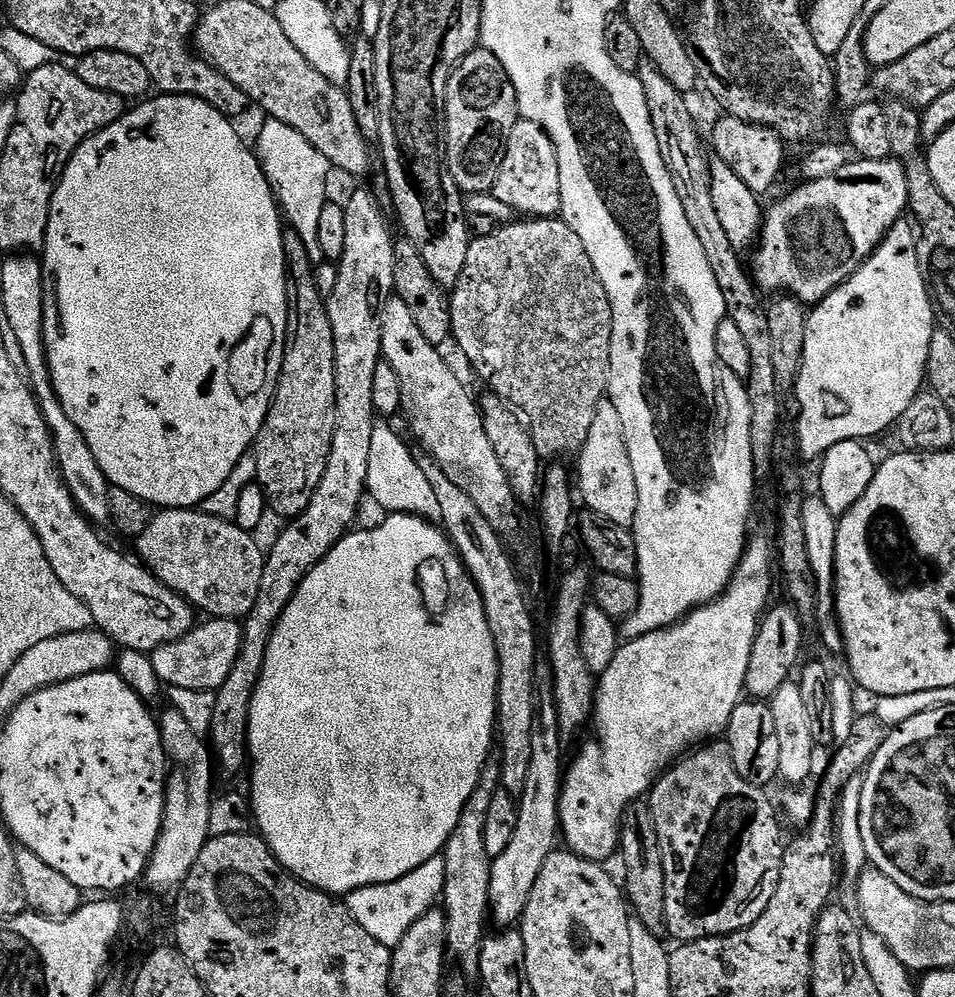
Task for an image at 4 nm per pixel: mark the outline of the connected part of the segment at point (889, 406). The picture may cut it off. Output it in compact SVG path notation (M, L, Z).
M901 218L893 228L884 237L884 240L878 245L868 260L859 268L853 276L842 286L838 286L829 296L820 301L808 312L808 321L806 322L806 342L804 343L804 353L802 354L802 366L796 379L794 395L796 395L796 404L800 407L800 417L796 420L796 440L800 443L800 452L806 459L812 460L823 457L824 453L836 446L840 442L855 440L868 442L871 436L880 436L888 427L899 425L902 414L906 414L906 409L910 407L910 402L920 395L926 384L926 369L928 367L928 355L930 354L931 338L934 331L932 324L932 312L934 316L934 300L930 295L930 284L926 279L925 269L921 268L918 258L916 242L918 239L918 228L911 219Z

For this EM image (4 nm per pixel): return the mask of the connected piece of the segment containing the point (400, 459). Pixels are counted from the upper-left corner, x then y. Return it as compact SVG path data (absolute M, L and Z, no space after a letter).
M377 423L374 438L370 440L367 491L385 508L385 513L409 512L411 516L439 517L434 486L430 486L430 478L426 478L418 456L404 445L403 438L388 424L391 423Z

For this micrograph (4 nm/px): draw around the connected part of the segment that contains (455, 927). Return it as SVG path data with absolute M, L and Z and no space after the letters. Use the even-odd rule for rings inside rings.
M489 762L487 766L484 767L484 773L480 775L480 781L478 786L474 790L474 794L470 794L470 802L466 802L466 810L462 810L462 818L458 818L458 826L454 826L454 834L450 834L448 841L444 843L443 857L446 862L446 882L444 883L444 894L442 897L442 911L444 913L444 919L446 920L446 938L448 943L446 945L447 951L450 953L454 959L460 963L460 968L468 976L475 977L480 970L480 948L484 945L486 939L486 931L484 932L484 923L487 925L490 920L490 913L488 910L488 898L490 890L490 870L492 869L493 857L489 856L486 850L486 814L490 814L490 802L494 802L494 793L501 787L500 782L500 766L499 763Z

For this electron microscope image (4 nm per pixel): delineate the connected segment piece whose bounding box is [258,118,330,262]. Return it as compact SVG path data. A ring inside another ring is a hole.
M265 119L260 128L260 148L258 159L268 175L268 183L272 185L277 201L282 209L282 216L290 225L291 231L297 232L308 251L308 257L314 262L325 259L320 245L320 223L322 210L329 203L328 159L302 134L298 134L288 124L279 124L277 120Z

